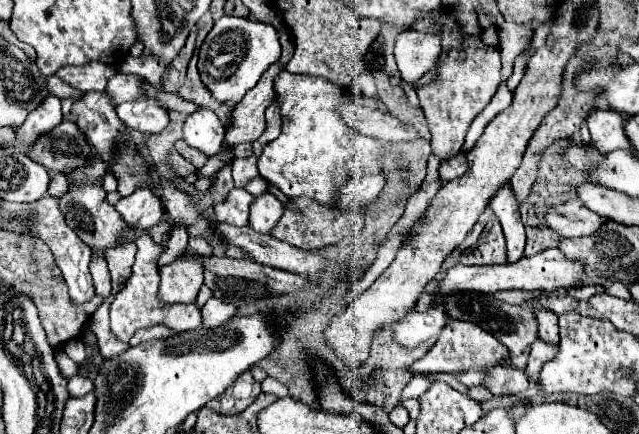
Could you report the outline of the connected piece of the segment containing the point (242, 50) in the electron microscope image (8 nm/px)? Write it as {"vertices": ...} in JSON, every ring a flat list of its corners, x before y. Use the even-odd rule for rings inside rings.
{"vertices":[[223,16,217,20,213,30,207,34,201,50,199,50,199,74,211,94,223,104,241,102,245,92,251,90,261,74,281,58,279,34,271,24,239,18,239,16]]}

